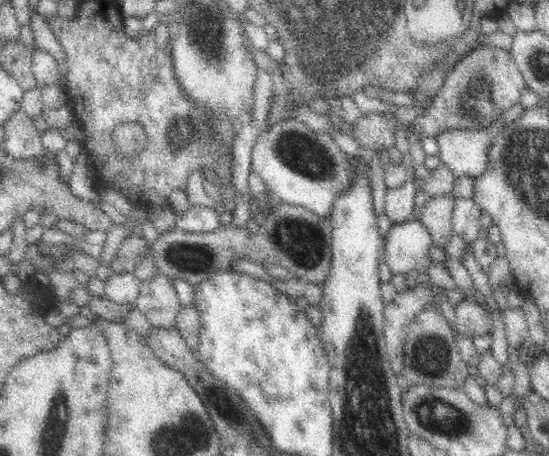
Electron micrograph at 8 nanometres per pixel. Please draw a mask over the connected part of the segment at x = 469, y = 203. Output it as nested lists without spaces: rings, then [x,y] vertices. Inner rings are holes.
[[[455,198],[452,210],[452,233],[465,242],[476,241],[481,231],[479,216],[481,212],[472,198]]]

